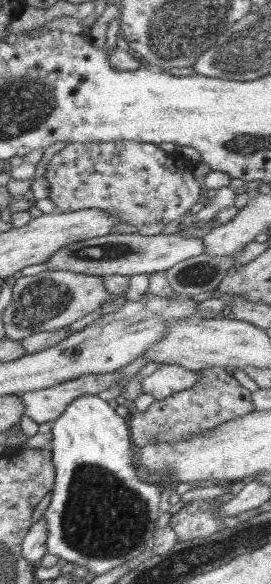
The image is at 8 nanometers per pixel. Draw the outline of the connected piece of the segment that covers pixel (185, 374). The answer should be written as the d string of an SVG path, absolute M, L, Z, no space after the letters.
M175 364L162 365L142 379L142 394L152 395L155 400L163 400L172 394L194 387L196 380L199 380L197 371Z

